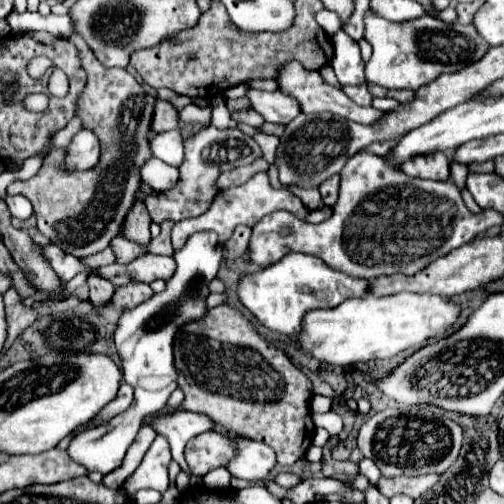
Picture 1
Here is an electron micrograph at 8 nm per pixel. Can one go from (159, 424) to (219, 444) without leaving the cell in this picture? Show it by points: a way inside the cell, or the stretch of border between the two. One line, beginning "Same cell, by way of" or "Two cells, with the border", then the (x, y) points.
Two cells, with the border (202, 476), (195, 475), (191, 471), (184, 456), (184, 450), (189, 439), (213, 429)

